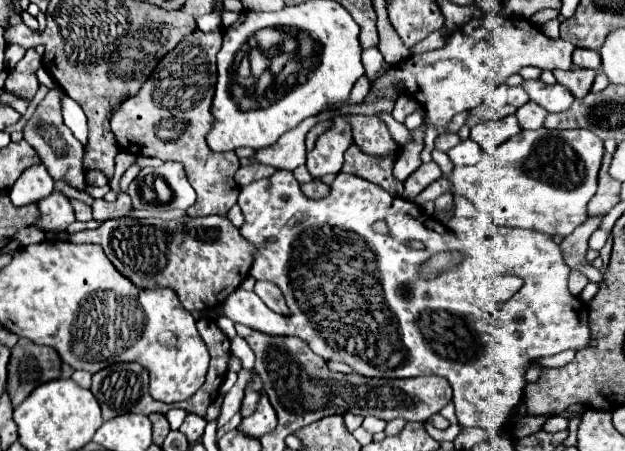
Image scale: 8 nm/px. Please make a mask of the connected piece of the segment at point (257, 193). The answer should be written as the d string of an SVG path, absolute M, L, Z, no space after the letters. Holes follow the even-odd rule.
M278 170L276 174L272 174L270 178L262 178L262 180L256 180L244 188L240 188L240 196L238 196L238 206L242 208L242 214L244 214L244 224L240 226L240 234L244 240L248 240L256 252L254 252L254 262L252 262L252 268L250 268L250 274L256 278L256 280L268 280L272 284L276 284L282 294L286 296L286 304L288 308L292 310L292 316L282 316L282 314L276 314L272 310L268 310L266 304L262 304L262 300L256 296L256 292L246 292L244 288L238 288L234 290L222 308L216 308L216 316L228 316L230 320L234 322L240 322L240 324L246 324L258 332L266 332L266 334L272 334L272 336L298 336L302 338L304 342L308 342L308 346L318 354L322 356L324 360L338 360L338 362L344 362L344 364L350 364L354 368L356 374L362 374L362 376L382 376L382 378L412 378L412 376L424 376L424 374L436 374L436 376L444 376L452 390L454 390L454 406L456 406L456 416L458 422L462 426L476 426L476 428L484 428L484 430L500 430L508 424L508 416L510 416L510 410L512 406L520 404L522 400L522 390L526 386L526 370L524 370L524 364L536 360L550 354L558 354L568 348L573 348L575 352L587 347L590 342L590 324L588 324L588 306L586 302L582 302L580 298L572 296L568 292L568 274L570 274L570 268L564 264L562 260L562 252L560 252L560 246L552 240L552 236L548 234L542 234L542 232L534 232L534 230L520 230L520 228L504 228L500 226L500 220L494 220L491 216L485 218L486 229L485 240L483 226L478 226L478 222L474 221L474 228L468 230L468 232L462 232L468 234L467 247L470 248L471 254L466 254L464 260L448 270L444 270L442 274L438 276L432 276L432 278L422 278L422 272L420 272L420 266L422 266L422 258L432 258L434 254L438 252L464 252L464 246L462 242L458 240L458 236L454 232L450 232L448 228L444 228L444 224L440 224L438 220L434 220L432 216L426 216L425 213L420 214L418 218L410 216L412 210L420 210L414 202L410 200L404 200L404 198L398 198L398 196L390 196L386 190L382 190L380 186L372 184L372 182L366 182L358 176L348 176L348 174L338 174L336 180L332 182L332 188L330 188L330 194L326 198L320 198L320 200L312 200L312 198L306 198L302 194L302 190L298 188L298 182L296 178L292 176L292 172L288 170ZM378 220L384 220L390 228L390 236L382 236L382 234L376 234L374 232L374 224ZM268 238L276 238L274 244L268 244ZM410 240L418 240L424 244L422 250L416 250L416 248L410 248L406 242ZM501 275L520 276L524 278L524 286L508 300L508 302L498 303L494 298L493 282L496 277Z

